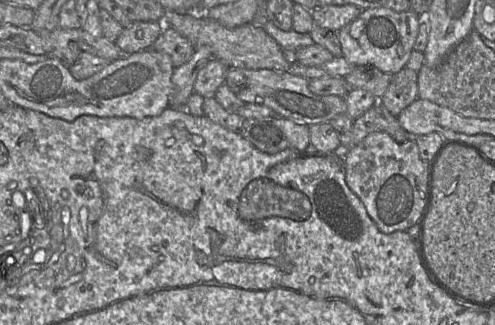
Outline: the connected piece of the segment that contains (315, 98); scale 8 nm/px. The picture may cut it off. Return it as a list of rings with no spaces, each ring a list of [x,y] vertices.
[[[229,68],[225,84],[245,103],[257,103],[271,108],[278,117],[290,119],[301,125],[327,123],[338,115],[346,114],[345,97],[317,95],[310,91],[309,80],[285,71],[267,69]]]

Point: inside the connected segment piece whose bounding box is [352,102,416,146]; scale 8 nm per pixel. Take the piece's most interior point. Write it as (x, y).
(377, 119)

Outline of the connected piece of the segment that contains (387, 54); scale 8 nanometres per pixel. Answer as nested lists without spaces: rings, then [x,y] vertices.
[[[387,7],[363,10],[357,18],[337,32],[342,56],[352,65],[373,65],[384,73],[396,74],[406,67],[414,50],[419,29],[418,17],[410,9],[404,12],[395,12]]]

